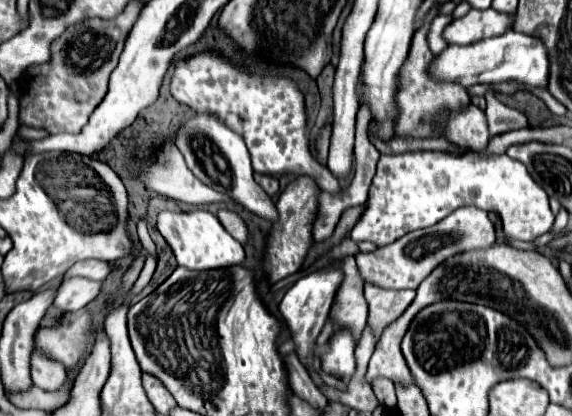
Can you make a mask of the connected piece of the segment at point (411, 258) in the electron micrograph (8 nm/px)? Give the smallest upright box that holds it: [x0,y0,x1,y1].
[355,207,495,290]

